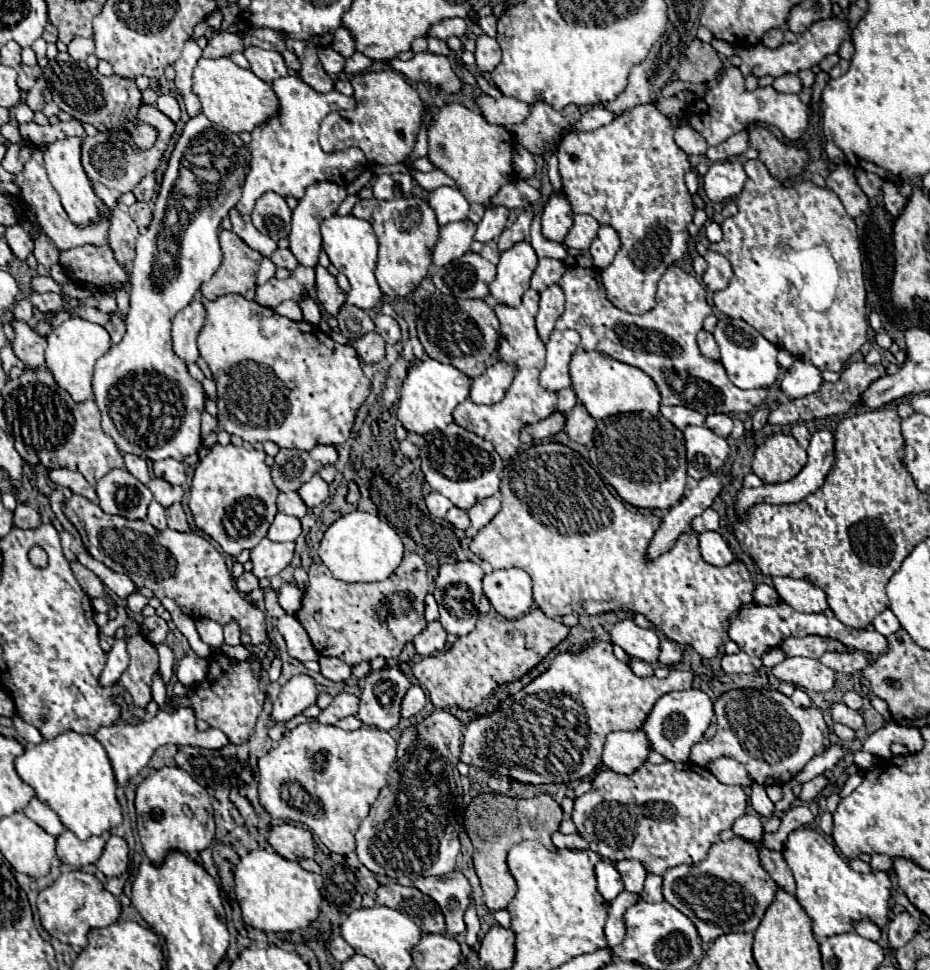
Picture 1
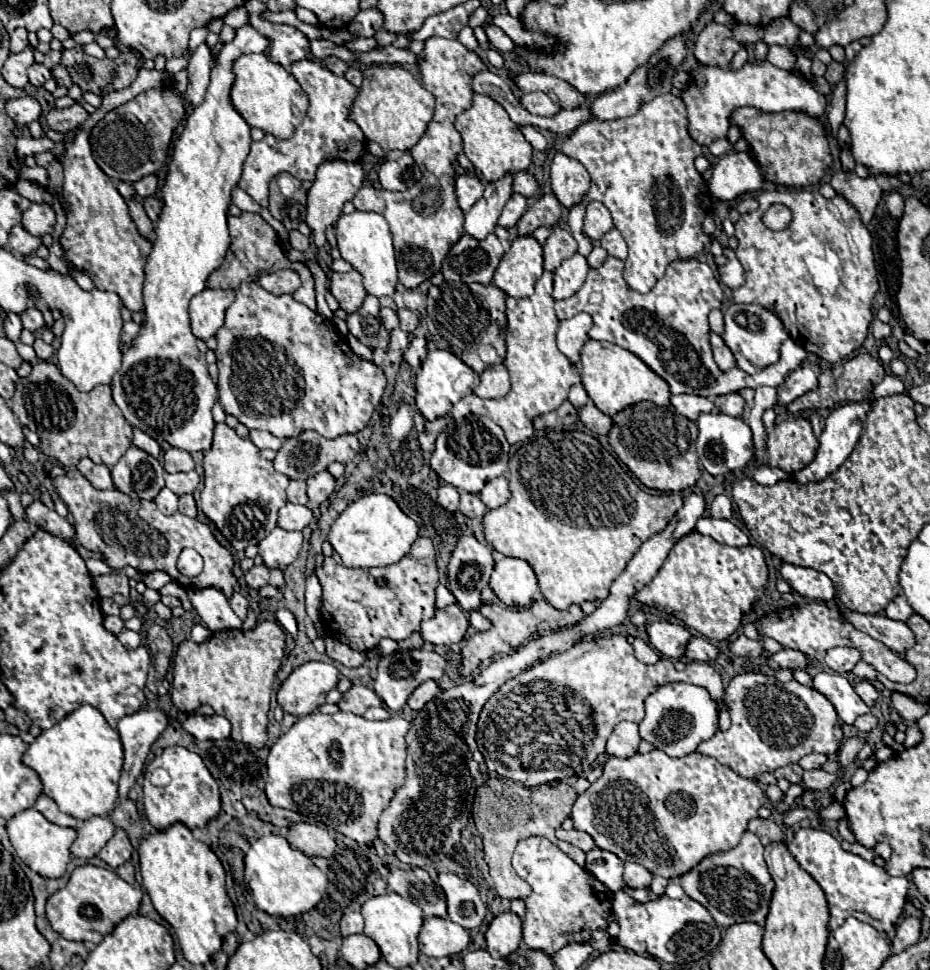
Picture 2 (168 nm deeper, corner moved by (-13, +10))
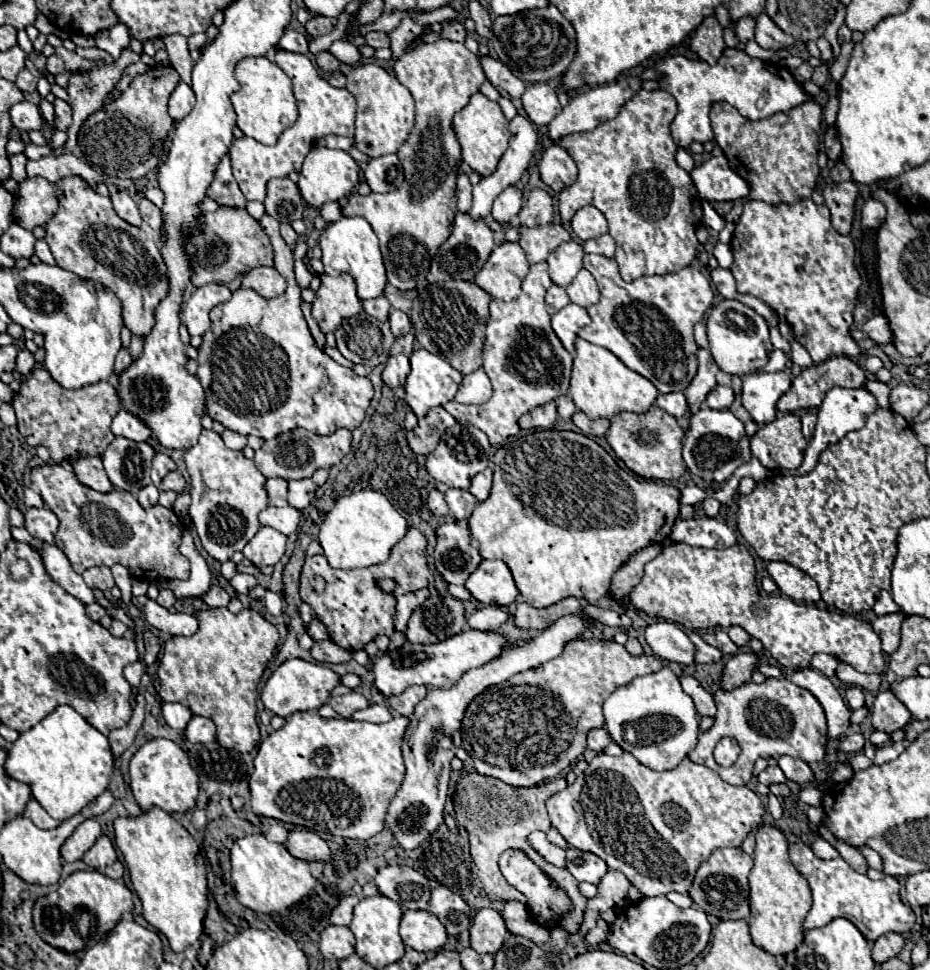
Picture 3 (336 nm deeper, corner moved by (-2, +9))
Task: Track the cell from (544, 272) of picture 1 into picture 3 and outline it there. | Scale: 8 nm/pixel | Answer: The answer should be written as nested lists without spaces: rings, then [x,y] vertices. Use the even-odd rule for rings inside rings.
[[[550,223],[550,225],[536,227],[536,229],[520,227],[518,243],[524,249],[530,263],[546,261],[548,253],[552,253],[552,249],[556,249],[558,245],[566,241],[570,241],[570,233],[560,223]]]

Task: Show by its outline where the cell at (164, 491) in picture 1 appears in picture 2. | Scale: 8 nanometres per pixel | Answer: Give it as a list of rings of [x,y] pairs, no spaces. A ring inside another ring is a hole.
[[[177,472],[177,474],[165,474],[165,484],[169,490],[173,490],[177,496],[181,494],[193,494],[199,486],[197,472]]]

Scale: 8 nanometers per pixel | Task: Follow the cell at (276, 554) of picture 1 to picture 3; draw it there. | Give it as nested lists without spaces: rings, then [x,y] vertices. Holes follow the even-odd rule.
[[[260,527],[260,531],[254,535],[254,539],[244,547],[244,557],[250,559],[256,567],[276,565],[284,551],[286,551],[288,537],[272,527]]]

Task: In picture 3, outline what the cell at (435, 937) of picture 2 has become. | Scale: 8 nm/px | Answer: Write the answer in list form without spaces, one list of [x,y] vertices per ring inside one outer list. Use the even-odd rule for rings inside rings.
[[[404,911],[400,935],[406,947],[412,947],[422,953],[440,951],[448,941],[444,925],[428,911]]]

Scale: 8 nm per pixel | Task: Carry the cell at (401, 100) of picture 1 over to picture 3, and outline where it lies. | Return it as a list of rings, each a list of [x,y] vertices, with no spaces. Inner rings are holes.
[[[376,63],[354,67],[346,79],[346,89],[356,99],[356,147],[372,159],[396,153],[398,147],[408,139],[408,133],[414,125],[416,105],[412,93],[392,73]]]

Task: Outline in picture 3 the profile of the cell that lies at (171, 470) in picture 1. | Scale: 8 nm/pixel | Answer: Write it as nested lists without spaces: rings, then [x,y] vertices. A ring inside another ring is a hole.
[[[156,453],[154,461],[152,461],[152,483],[160,485],[160,481],[164,479],[164,475],[170,473],[170,471],[176,471],[176,463],[168,455]]]

